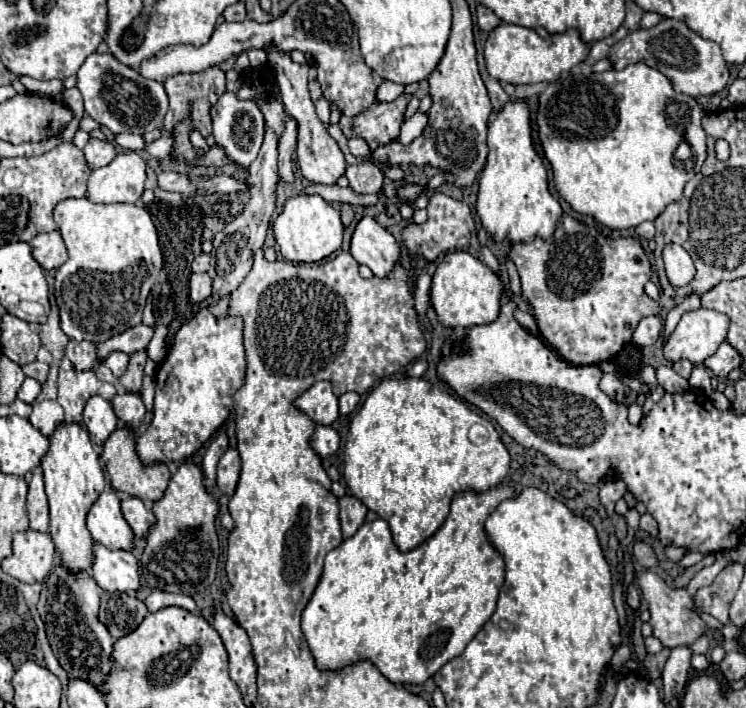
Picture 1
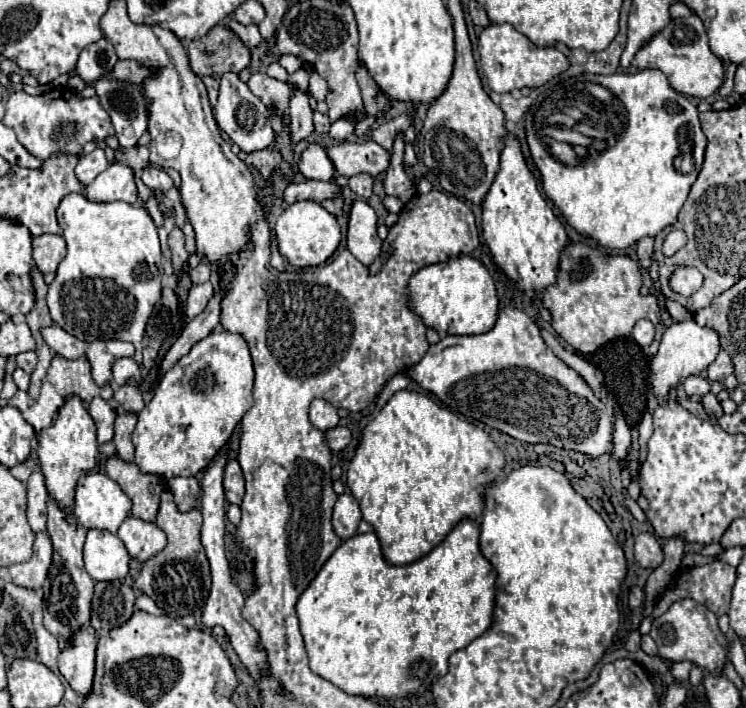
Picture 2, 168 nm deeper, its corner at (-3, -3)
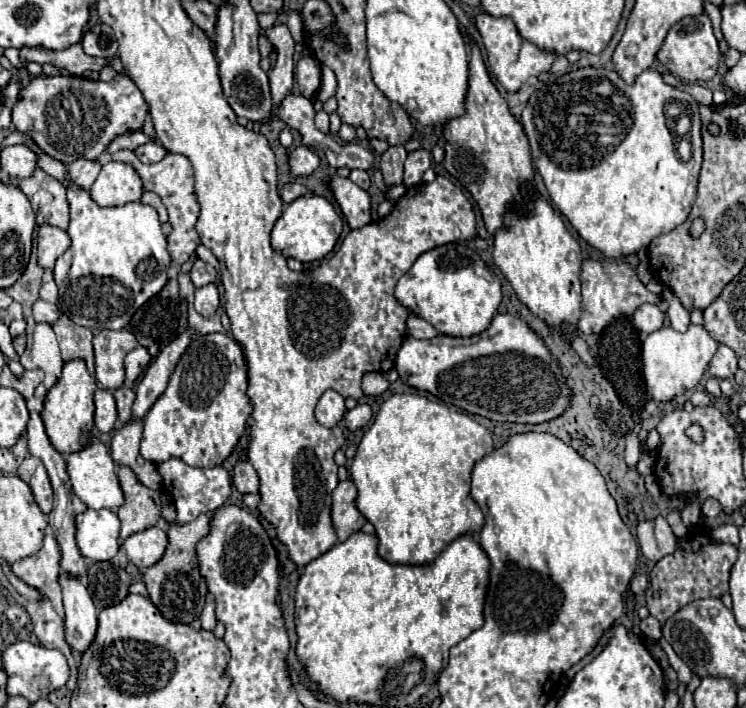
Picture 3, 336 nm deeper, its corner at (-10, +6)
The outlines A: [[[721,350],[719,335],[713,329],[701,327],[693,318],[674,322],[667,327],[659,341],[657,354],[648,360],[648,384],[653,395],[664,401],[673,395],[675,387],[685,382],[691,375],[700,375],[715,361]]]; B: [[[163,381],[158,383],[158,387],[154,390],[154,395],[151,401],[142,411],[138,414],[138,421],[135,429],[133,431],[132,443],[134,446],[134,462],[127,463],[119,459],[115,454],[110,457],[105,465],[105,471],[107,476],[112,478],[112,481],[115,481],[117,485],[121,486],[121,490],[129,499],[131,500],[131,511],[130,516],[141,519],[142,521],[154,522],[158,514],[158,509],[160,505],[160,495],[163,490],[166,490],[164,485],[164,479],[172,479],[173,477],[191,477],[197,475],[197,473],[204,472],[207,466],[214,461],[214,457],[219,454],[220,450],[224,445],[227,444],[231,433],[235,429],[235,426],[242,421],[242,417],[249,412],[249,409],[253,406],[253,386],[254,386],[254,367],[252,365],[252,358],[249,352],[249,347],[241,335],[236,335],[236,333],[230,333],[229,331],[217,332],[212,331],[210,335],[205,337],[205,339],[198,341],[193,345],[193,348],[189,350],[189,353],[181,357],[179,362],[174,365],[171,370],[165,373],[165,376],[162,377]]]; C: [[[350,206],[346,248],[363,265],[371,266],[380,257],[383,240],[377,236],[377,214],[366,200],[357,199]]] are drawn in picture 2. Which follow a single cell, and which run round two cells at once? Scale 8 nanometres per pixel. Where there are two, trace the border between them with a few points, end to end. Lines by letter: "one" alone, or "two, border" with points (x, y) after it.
A: one
B: two, border (134, 461), (134, 464), (142, 472), (158, 474), (164, 478)
C: one

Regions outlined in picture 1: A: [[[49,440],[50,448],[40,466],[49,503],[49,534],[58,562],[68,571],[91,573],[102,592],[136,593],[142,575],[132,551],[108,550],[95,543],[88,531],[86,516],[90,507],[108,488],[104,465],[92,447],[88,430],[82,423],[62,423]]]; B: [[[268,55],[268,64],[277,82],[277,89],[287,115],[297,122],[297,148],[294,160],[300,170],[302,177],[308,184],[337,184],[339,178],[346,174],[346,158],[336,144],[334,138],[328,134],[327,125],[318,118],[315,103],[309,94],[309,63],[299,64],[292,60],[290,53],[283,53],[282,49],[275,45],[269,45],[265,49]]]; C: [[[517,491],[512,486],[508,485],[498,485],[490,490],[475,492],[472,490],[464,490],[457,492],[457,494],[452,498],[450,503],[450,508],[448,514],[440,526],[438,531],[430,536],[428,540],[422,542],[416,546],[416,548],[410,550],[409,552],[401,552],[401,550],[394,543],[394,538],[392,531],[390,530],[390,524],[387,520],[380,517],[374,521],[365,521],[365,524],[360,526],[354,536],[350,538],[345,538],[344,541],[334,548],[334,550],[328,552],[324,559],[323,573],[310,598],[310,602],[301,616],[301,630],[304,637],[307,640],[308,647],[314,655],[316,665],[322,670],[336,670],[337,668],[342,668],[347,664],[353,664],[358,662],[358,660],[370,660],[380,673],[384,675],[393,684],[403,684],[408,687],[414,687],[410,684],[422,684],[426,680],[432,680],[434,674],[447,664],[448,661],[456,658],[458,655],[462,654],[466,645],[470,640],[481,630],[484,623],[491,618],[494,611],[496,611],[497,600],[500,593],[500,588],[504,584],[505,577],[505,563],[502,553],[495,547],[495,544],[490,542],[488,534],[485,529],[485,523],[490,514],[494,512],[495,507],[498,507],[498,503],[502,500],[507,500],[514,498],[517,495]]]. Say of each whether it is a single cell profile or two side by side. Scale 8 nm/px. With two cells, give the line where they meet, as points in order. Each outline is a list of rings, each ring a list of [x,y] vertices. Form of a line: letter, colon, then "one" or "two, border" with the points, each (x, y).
A: two, border (94, 542), (93, 557), (91, 572)
B: one
C: one

